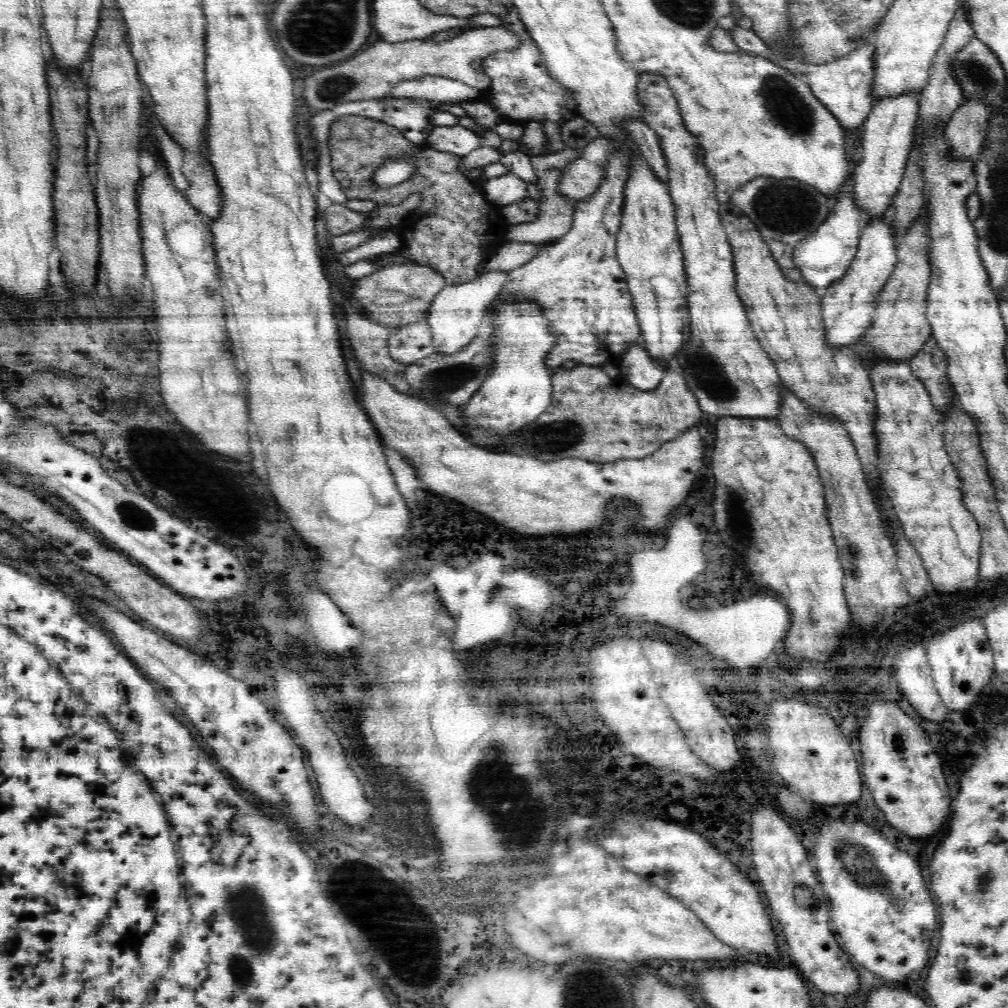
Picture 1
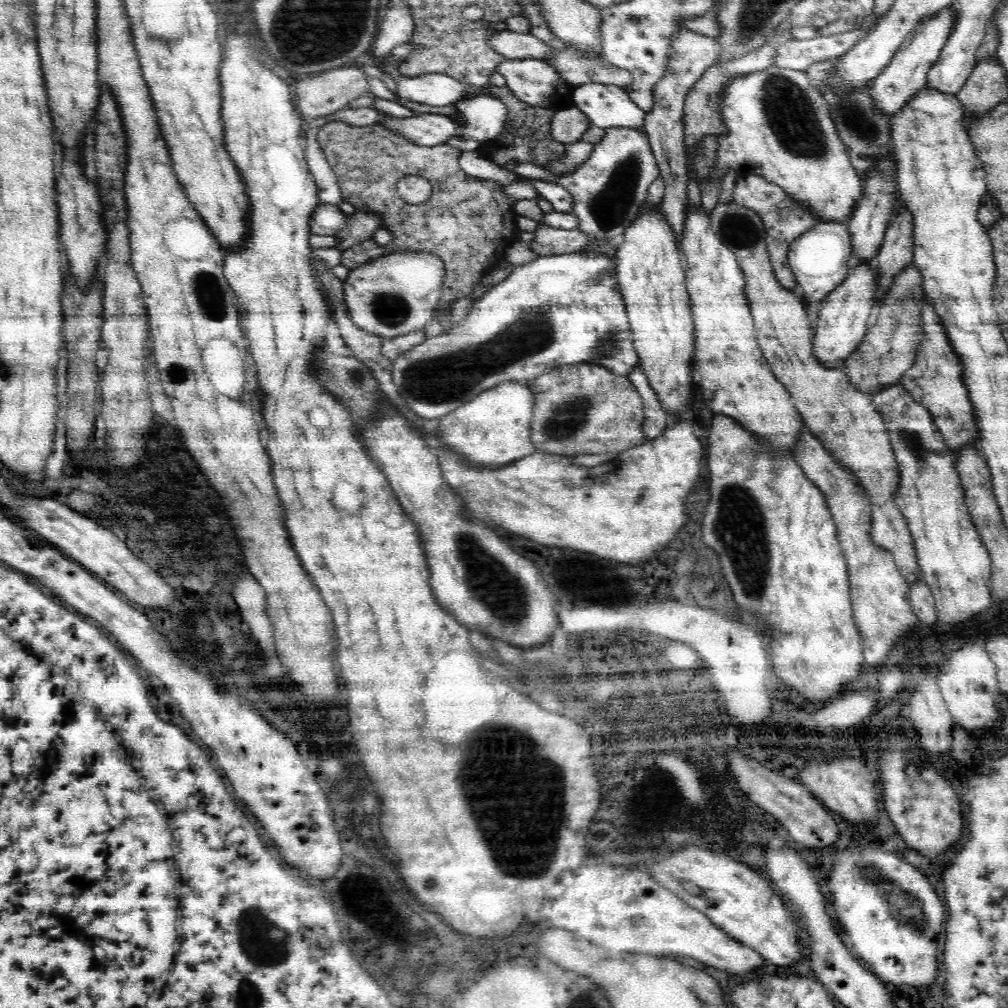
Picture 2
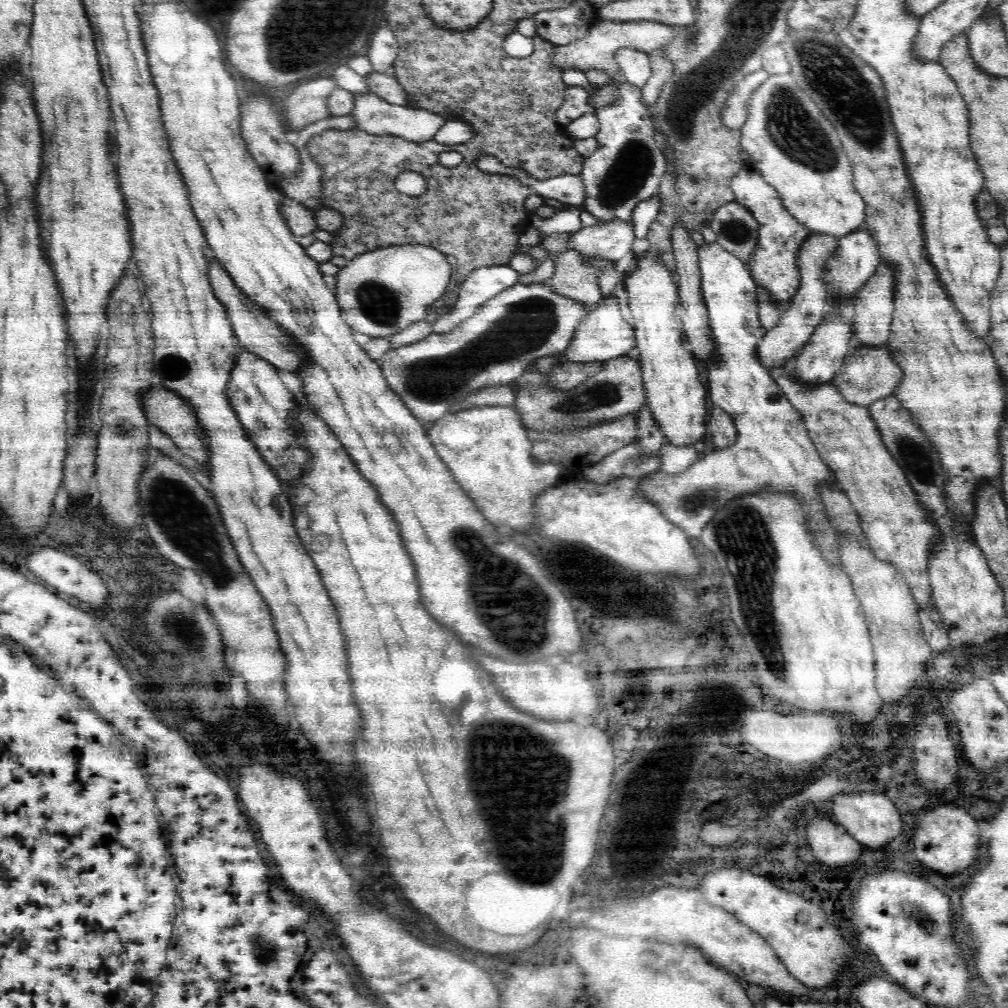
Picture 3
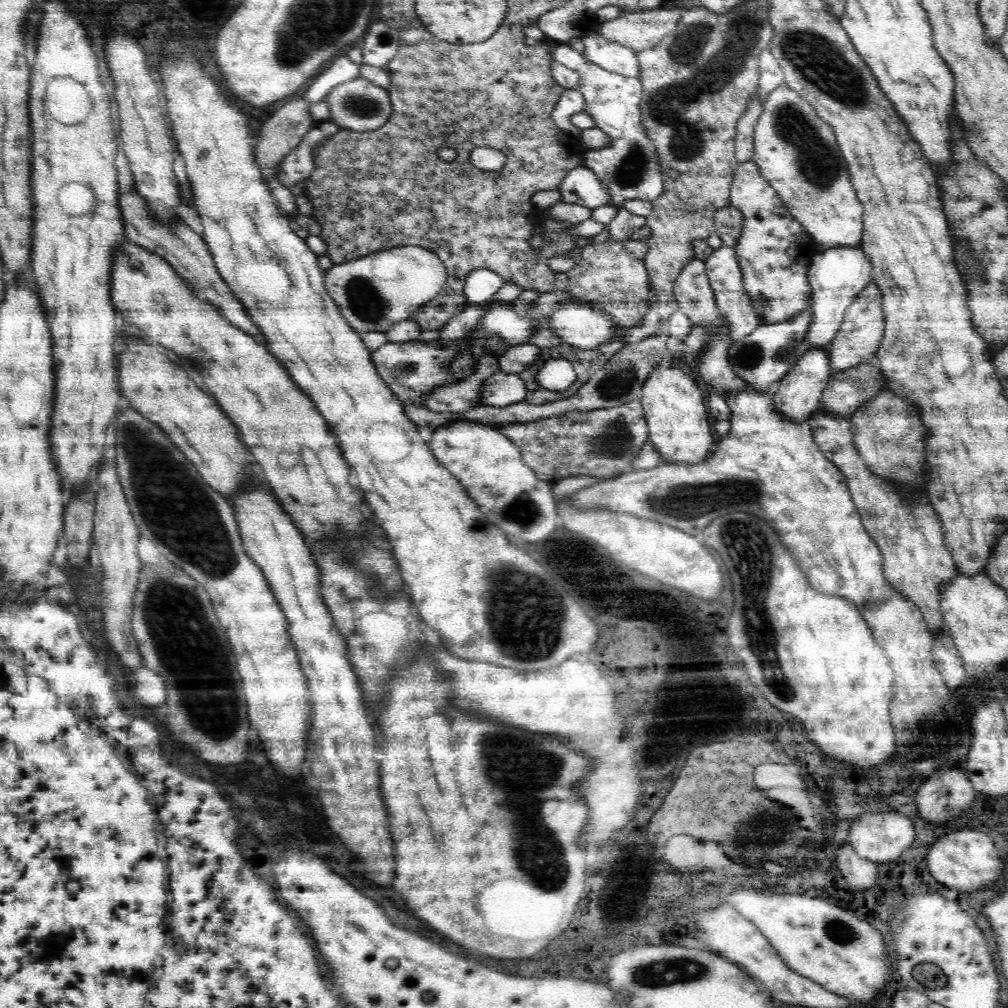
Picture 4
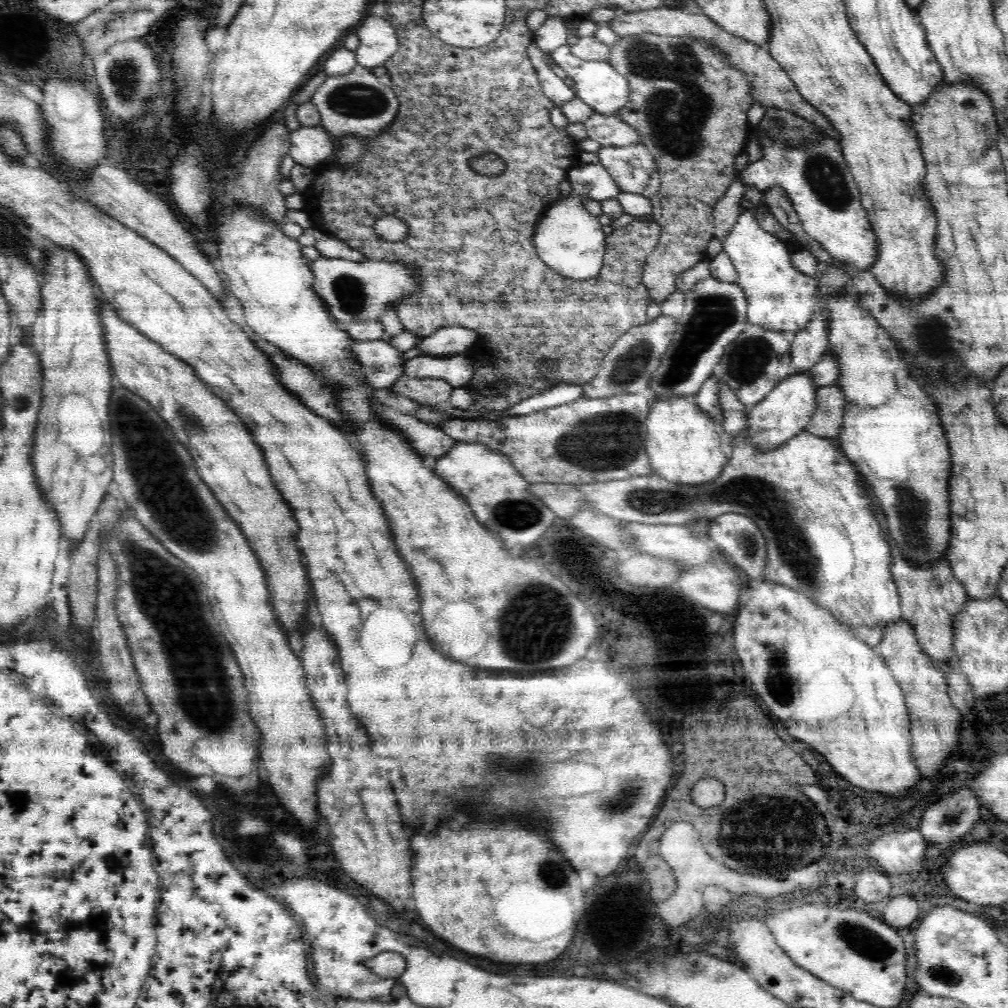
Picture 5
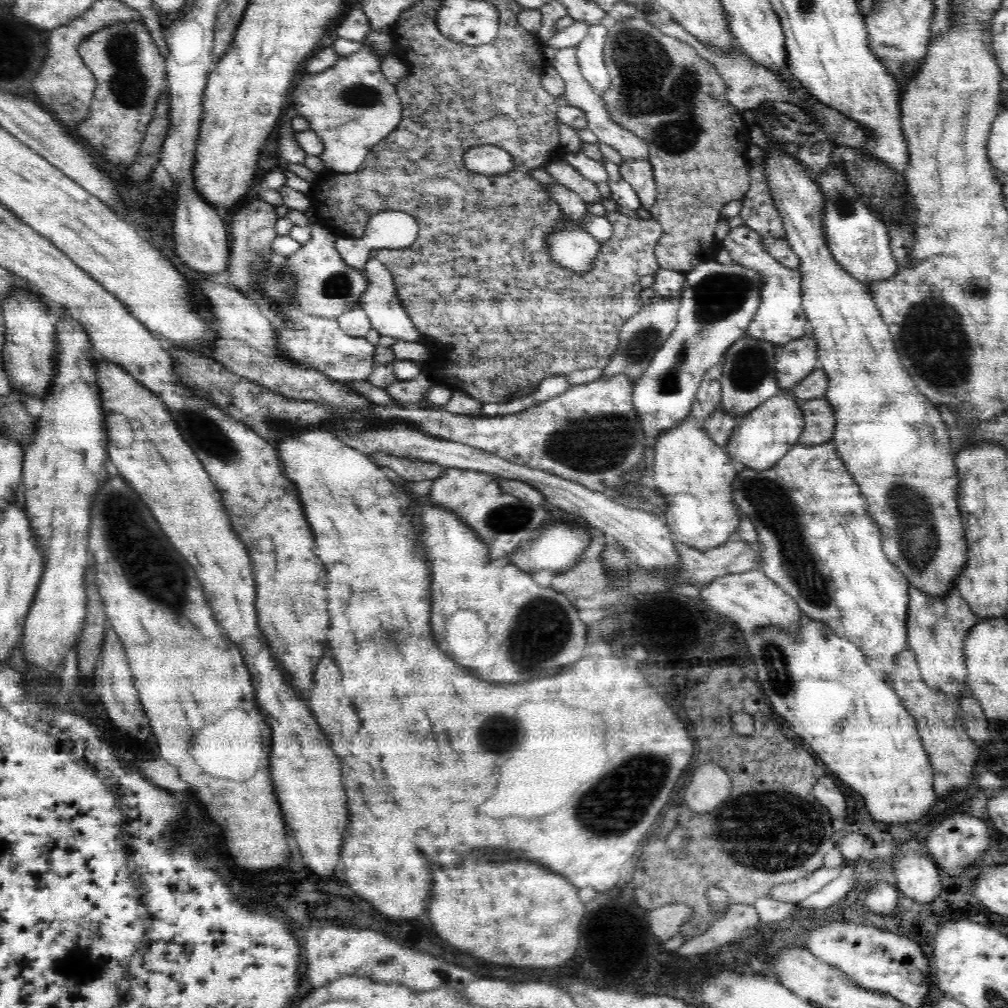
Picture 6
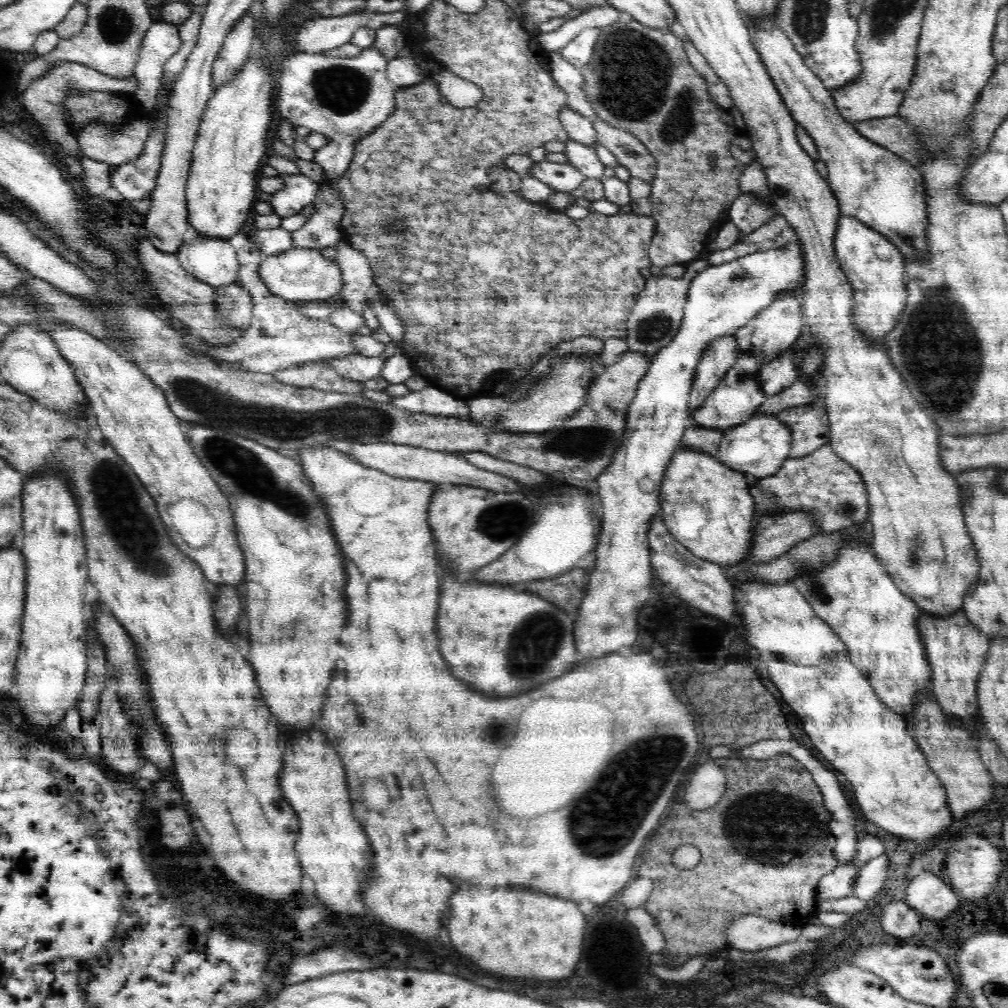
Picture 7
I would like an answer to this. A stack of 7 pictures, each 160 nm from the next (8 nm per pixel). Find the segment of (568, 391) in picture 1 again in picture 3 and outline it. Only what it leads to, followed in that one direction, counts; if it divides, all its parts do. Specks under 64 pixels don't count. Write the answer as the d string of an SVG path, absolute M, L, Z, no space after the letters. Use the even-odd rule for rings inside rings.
M624 355L604 362L601 371L567 391L554 390L546 373L534 370L525 372L516 381L514 409L520 413L528 430L546 433L574 433L617 420L618 416L639 410L646 397L641 364Z

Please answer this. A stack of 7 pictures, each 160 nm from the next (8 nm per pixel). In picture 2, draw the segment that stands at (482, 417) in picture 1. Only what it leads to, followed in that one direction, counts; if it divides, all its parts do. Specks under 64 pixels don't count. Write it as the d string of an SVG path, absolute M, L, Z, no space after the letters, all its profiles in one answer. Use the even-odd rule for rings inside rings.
M504 381L440 417L436 435L470 465L505 467L536 451L530 436L533 410L534 393L528 384Z

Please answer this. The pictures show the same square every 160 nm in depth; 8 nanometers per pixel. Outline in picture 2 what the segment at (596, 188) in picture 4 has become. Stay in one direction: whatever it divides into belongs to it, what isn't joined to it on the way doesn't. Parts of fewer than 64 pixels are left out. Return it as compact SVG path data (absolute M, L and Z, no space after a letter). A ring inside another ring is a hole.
M478 150L461 151L459 158L460 168L468 175L480 180L493 180L502 185L513 183L514 181L528 181L532 178L518 176L509 170L498 167L492 159L482 156Z

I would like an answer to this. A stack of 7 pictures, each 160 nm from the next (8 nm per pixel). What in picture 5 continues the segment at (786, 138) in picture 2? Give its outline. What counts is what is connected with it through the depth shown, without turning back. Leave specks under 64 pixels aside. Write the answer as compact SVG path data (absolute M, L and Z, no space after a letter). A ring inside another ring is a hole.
M762 130L757 132L762 143L762 157L753 166L746 166L739 175L744 186L753 185L761 192L776 186L783 188L798 214L802 228L812 239L818 241L840 263L850 263L850 266L856 270L868 270L875 263L878 254L876 235L862 206L856 181L846 164L840 143L820 130L819 141L806 139L801 147L790 147L784 141L776 141L768 137Z

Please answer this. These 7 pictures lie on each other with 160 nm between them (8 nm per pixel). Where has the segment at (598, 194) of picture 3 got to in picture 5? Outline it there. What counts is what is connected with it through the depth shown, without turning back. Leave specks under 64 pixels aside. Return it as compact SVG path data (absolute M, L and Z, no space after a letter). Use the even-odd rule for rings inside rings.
M562 44L551 52L553 62L558 64L566 72L572 88L584 104L587 104L593 112L598 114L616 114L626 106L628 98L631 96L631 87L626 77L622 77L610 62L603 60L602 56L596 59L579 59L575 57L568 44ZM643 143L598 150L598 164L606 167L621 191L650 198L659 192L660 175L654 157Z

